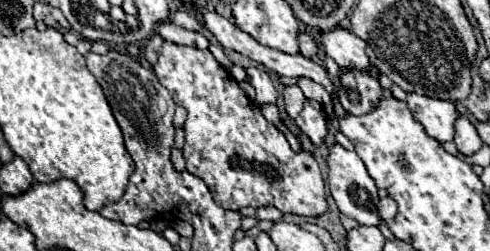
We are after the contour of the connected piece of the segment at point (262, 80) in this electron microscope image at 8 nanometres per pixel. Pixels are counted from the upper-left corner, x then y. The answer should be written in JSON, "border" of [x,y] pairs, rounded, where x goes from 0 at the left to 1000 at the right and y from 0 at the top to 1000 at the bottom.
{"border":[[[506,267],[502,275],[506,291],[506,315],[514,331],[514,347],[522,355],[522,386],[518,386],[518,410],[522,418],[543,418],[543,410],[563,410],[563,355],[559,355],[559,331],[551,315],[551,299],[531,275],[531,267]]]}

